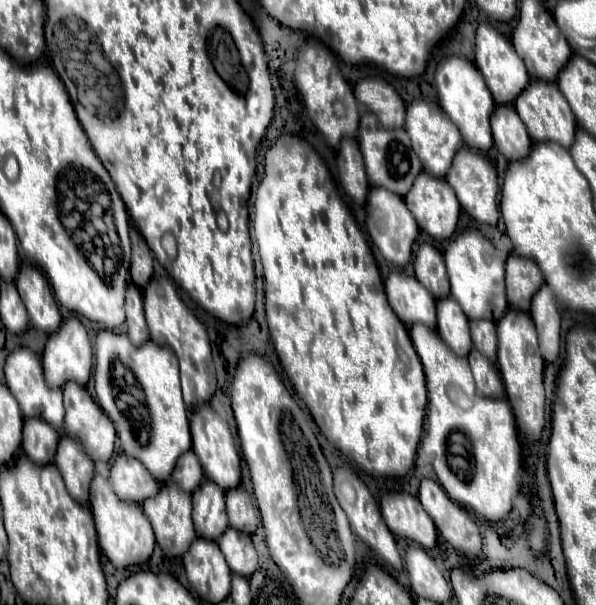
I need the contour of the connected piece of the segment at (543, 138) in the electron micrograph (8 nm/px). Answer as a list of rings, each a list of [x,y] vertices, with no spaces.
[[[533,78],[527,88],[523,90],[523,94],[519,94],[519,98],[515,100],[515,110],[519,112],[519,116],[523,118],[531,138],[535,142],[559,142],[563,148],[569,148],[573,138],[575,138],[575,116],[573,110],[567,102],[567,98],[561,94],[557,82],[543,82]]]

